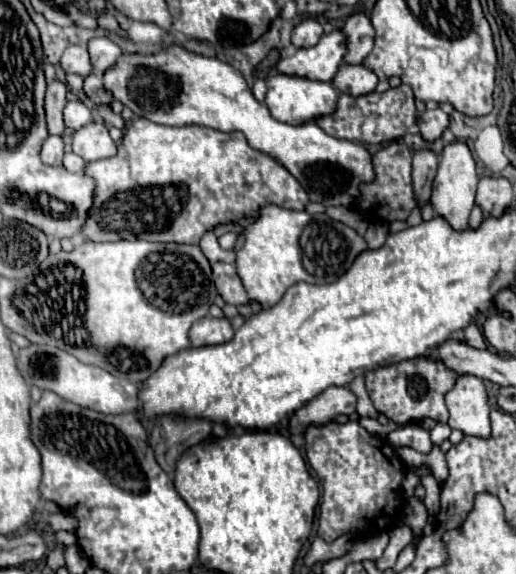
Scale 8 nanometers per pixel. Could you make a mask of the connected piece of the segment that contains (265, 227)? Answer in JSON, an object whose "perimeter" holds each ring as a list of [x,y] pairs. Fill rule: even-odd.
{"perimeter":[[[264,205],[254,225],[248,225],[244,229],[246,243],[236,253],[236,269],[250,299],[258,301],[262,307],[276,305],[286,289],[300,281],[312,283],[312,275],[302,267],[298,245],[298,237],[310,219],[312,215],[306,211],[290,211],[278,205]]]}

